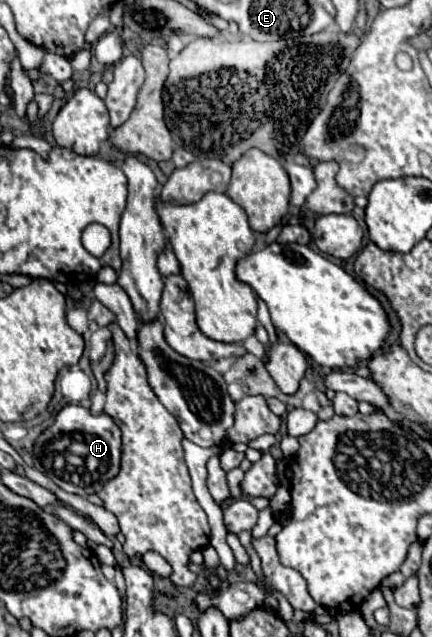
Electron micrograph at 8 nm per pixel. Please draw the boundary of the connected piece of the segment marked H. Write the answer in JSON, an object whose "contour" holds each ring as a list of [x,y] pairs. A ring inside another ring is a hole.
{"contour":[[[65,405],[57,413],[55,423],[37,437],[33,459],[35,469],[45,473],[63,491],[85,497],[101,491],[103,485],[119,473],[121,431],[105,413],[91,415],[89,409],[81,405]]]}

